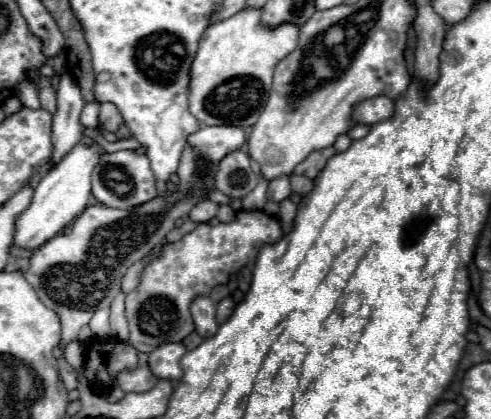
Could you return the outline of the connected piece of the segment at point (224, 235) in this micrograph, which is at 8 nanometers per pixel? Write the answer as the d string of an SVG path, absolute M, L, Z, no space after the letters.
M243 210L237 212L231 222L221 222L217 226L197 224L197 228L179 242L165 244L161 256L143 270L139 286L127 294L125 314L131 332L129 342L143 352L151 352L165 342L181 342L187 338L195 330L191 302L197 296L209 296L215 286L227 284L229 276L243 266L253 266L259 248L263 244L275 244L279 236L283 236L283 230L275 216L269 216L263 210Z

